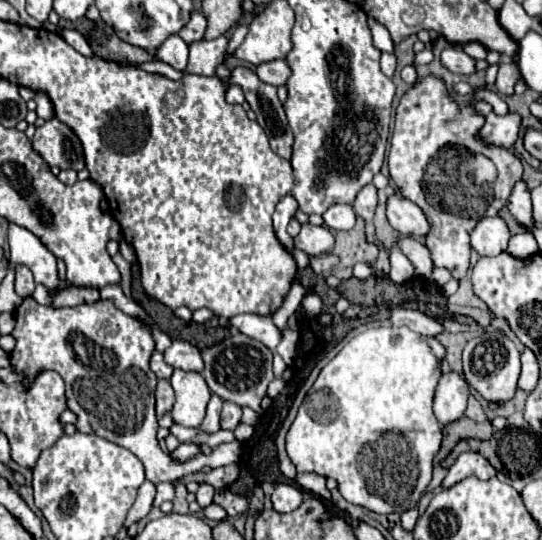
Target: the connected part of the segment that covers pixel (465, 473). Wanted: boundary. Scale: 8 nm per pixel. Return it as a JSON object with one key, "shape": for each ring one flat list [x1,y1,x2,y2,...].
{"shape":[[462,453,456,463,450,467,446,479,444,479,444,487,452,487,454,483,470,477,470,475,476,475,478,479,482,481,488,481,490,477,496,477,496,469,480,455,480,453]]}

